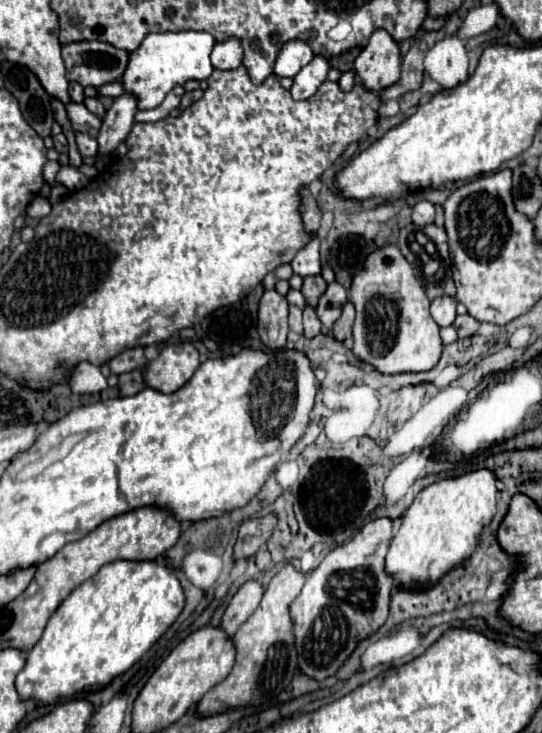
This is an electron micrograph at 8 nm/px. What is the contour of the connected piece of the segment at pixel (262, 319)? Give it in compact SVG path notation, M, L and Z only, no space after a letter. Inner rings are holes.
M274 288L266 290L260 300L258 332L266 348L272 350L284 348L288 334L288 302ZM270 336L278 336L278 338L270 338Z

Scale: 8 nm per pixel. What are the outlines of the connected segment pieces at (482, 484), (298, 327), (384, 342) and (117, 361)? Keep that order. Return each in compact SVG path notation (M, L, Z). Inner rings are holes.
M488 468L466 472L458 478L438 480L418 492L412 506L404 512L386 556L388 574L396 582L436 582L450 568L466 560L478 542L482 526L496 514L496 476Z
M290 306L290 330L302 334L302 310L298 306Z
M386 244L364 260L364 266L354 276L350 288L350 300L356 306L356 320L354 320L354 354L372 364L382 374L398 374L398 372L422 372L430 370L438 364L442 354L442 338L440 328L432 320L428 308L430 300L424 294L424 286L420 286L420 278L410 262L400 254L396 244Z
M132 348L132 350L124 350L120 352L118 356L114 356L110 362L110 370L114 374L122 374L122 372L128 372L128 370L134 370L134 368L142 368L146 366L146 358L144 358L144 352L142 348Z

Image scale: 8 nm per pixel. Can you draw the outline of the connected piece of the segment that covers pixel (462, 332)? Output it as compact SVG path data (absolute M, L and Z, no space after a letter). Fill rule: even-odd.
M462 314L462 316L456 316L454 320L454 328L458 330L458 338L468 338L472 334L476 334L480 322L476 318L472 318L470 314Z

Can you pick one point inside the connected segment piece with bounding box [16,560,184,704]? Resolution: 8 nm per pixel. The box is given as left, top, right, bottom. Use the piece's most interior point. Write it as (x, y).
(109, 622)

